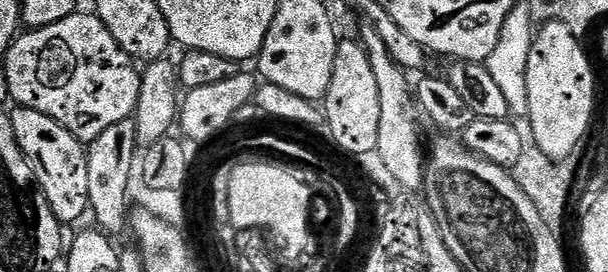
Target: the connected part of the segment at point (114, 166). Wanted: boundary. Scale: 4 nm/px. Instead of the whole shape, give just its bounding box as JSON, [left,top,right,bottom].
[87,119,139,235]

